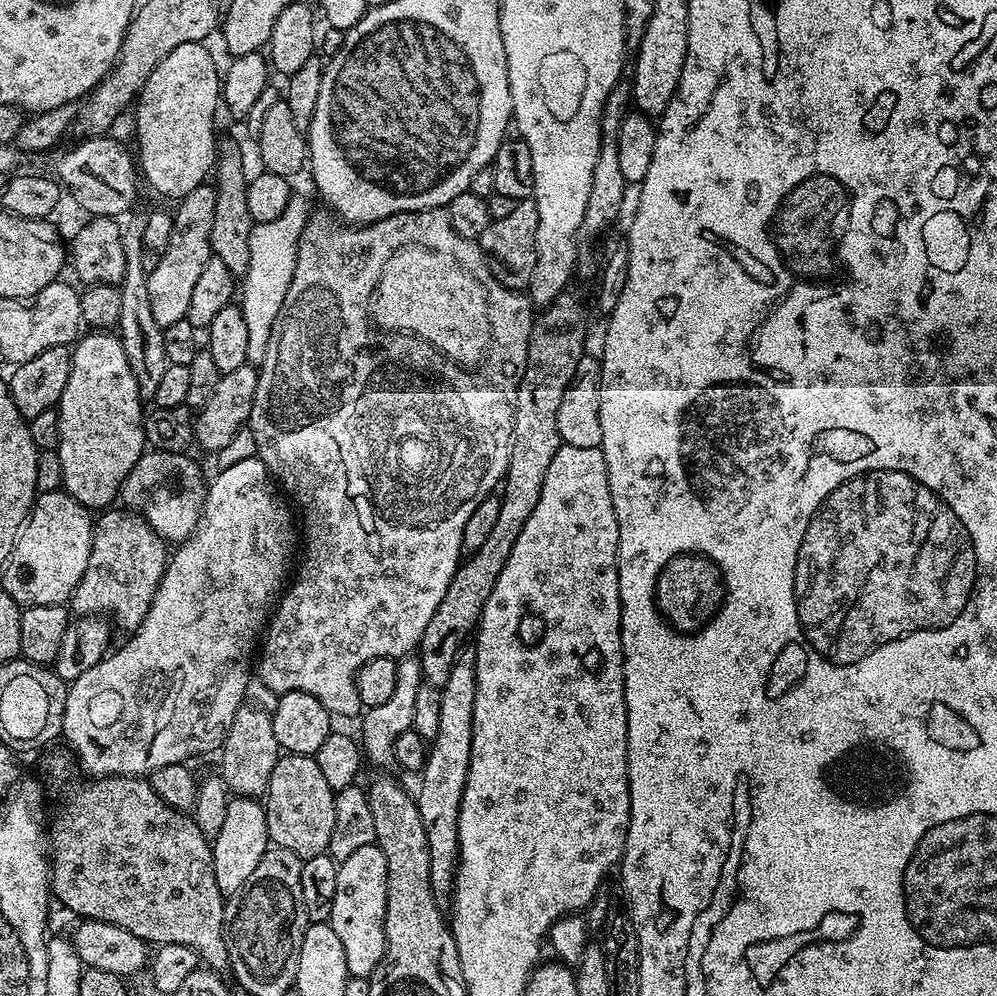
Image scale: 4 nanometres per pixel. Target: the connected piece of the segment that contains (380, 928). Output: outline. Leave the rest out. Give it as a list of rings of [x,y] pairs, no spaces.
[[[377,844],[362,846],[350,858],[339,861],[337,870],[338,890],[334,894],[331,925],[334,934],[346,950],[349,976],[371,977],[380,965],[386,946],[384,915],[386,914],[386,854]]]

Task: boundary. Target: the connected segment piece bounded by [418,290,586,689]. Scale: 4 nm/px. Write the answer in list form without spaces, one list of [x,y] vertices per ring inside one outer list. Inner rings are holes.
[[[566,290],[554,298],[554,302],[543,305],[541,312],[544,313],[541,316],[539,313],[532,322],[526,366],[518,386],[508,473],[499,493],[498,518],[485,544],[456,569],[450,586],[446,586],[446,595],[438,610],[434,610],[420,639],[418,655],[423,683],[435,688],[446,686],[450,666],[454,666],[458,654],[475,633],[486,598],[490,598],[490,590],[494,590],[494,582],[498,582],[498,574],[502,574],[502,566],[506,566],[506,558],[510,558],[510,550],[514,550],[514,542],[518,542],[518,534],[522,534],[522,526],[526,526],[526,518],[530,518],[534,506],[538,506],[546,470],[550,470],[550,461],[560,449],[558,405],[562,402],[562,394],[566,394],[566,386],[570,386],[570,378],[574,378],[574,370],[578,370],[578,362],[586,355],[584,308],[572,290]]]

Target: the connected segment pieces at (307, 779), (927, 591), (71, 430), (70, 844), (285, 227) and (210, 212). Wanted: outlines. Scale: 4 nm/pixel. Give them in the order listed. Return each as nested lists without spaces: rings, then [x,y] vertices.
[[[281,755],[262,800],[269,841],[277,848],[290,850],[301,861],[327,853],[330,834],[334,834],[335,801],[336,793],[326,786],[315,756]]]
[[[860,468],[860,472],[852,472],[852,476],[844,476],[844,480],[836,480],[836,484],[832,484],[832,488],[828,488],[828,492],[824,492],[824,496],[820,496],[820,504],[816,504],[816,508],[812,508],[812,513],[806,519],[808,524],[804,524],[804,532],[800,532],[800,544],[796,544],[796,553],[794,553],[792,559],[792,612],[796,612],[796,628],[800,632],[800,641],[808,648],[808,652],[812,652],[812,656],[816,656],[816,660],[829,660],[831,664],[838,666],[853,664],[862,658],[866,658],[866,654],[870,654],[878,646],[882,646],[891,640],[908,636],[912,632],[925,632],[931,628],[950,626],[950,622],[954,622],[954,618],[958,618],[958,614],[962,614],[962,610],[968,605],[968,600],[972,596],[972,589],[976,586],[976,551],[972,545],[970,534],[966,530],[966,526],[962,526],[962,518],[958,518],[958,514],[954,514],[954,510],[950,510],[948,503],[930,485],[924,484],[924,480],[920,480],[920,476],[915,476],[913,472],[907,472],[905,468]]]
[[[108,330],[89,333],[81,335],[72,348],[70,378],[58,405],[58,451],[64,475],[63,491],[89,510],[104,510],[121,495],[124,479],[146,451],[146,408],[140,405],[138,382],[134,382],[119,335]]]
[[[109,776],[99,782],[88,782],[92,784],[80,784],[72,792],[72,804],[68,804],[56,816],[56,821],[51,821],[46,836],[50,841],[50,892],[56,896],[76,915],[76,918],[86,920],[101,920],[110,922],[114,926],[122,926],[130,930],[138,938],[152,946],[162,944],[181,944],[190,946],[197,957],[209,969],[221,978],[227,977],[232,970],[232,963],[228,957],[228,947],[224,941],[224,906],[226,897],[218,890],[218,878],[214,878],[214,862],[212,861],[212,845],[210,840],[203,836],[201,830],[195,824],[193,817],[187,811],[177,810],[170,807],[152,789],[147,779],[134,776]]]
[[[294,194],[282,210],[282,215],[274,222],[253,224],[250,230],[250,270],[242,277],[242,291],[238,296],[238,306],[246,318],[246,354],[249,361],[259,362],[266,358],[266,346],[270,346],[270,330],[286,290],[290,290],[290,278],[294,278],[294,266],[298,262],[298,246],[302,230],[308,225],[310,209],[300,194]]]
[[[211,183],[199,184],[190,194],[186,194],[174,208],[174,230],[170,230],[170,246],[160,253],[158,267],[148,273],[148,289],[150,290],[150,314],[154,314],[154,322],[164,329],[174,326],[174,322],[185,319],[190,310],[190,298],[194,294],[194,286],[202,275],[202,266],[212,254],[210,246],[210,226],[214,226],[214,204],[216,190]]]

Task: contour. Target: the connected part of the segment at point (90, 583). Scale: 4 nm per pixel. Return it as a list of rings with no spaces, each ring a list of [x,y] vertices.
[[[112,506],[95,517],[90,562],[72,592],[70,608],[77,617],[107,614],[117,629],[125,628],[131,634],[146,618],[164,577],[166,544],[141,515],[121,511]]]

